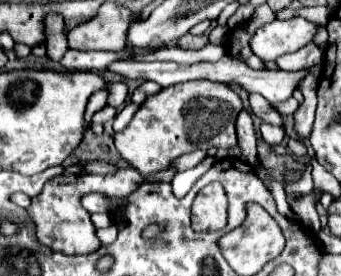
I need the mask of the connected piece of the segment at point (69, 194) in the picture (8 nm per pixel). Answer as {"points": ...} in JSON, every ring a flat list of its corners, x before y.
{"points":[[121,168,113,174,95,176,95,174,63,174,51,178,43,192,31,198,31,206,27,208,29,218,35,224,37,240,43,246,49,246,51,250,65,252,65,254,89,254,101,246,101,242,95,236,95,226,89,220,89,212,81,206,81,196,85,192,103,192,111,198,121,198,129,192,133,192,143,178,133,168]]}

